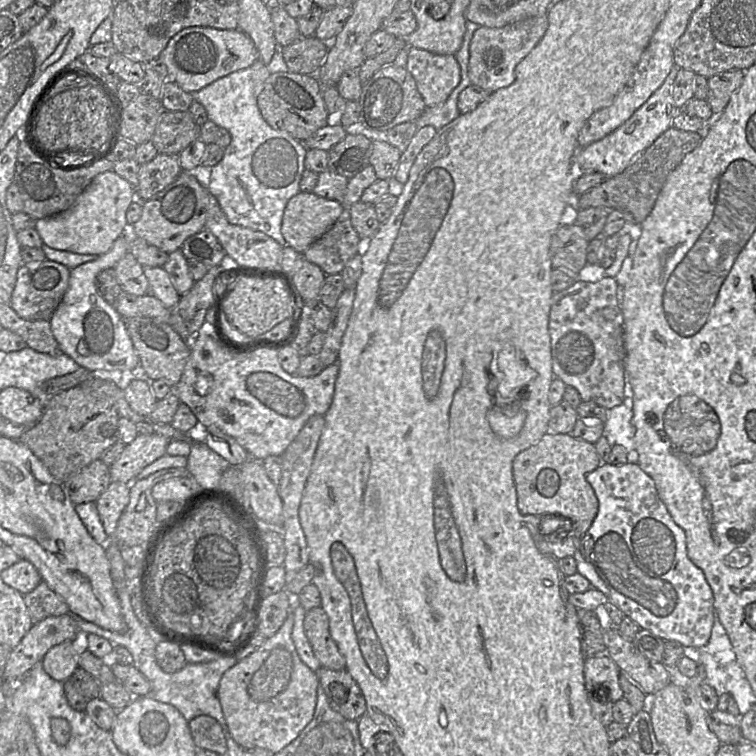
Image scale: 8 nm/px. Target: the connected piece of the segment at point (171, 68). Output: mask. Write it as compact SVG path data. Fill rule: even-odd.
M192 26L171 38L157 59L167 68L166 80L175 82L186 92L194 93L223 76L251 66L259 59L259 53L251 38L240 29Z

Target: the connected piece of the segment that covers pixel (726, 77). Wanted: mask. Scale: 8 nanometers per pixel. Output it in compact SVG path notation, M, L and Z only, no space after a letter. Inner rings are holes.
M730 70L707 78L706 102L714 115L720 116L732 94L741 86L743 79L744 72L741 70Z

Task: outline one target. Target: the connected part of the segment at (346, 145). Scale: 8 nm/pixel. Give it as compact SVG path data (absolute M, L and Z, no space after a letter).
M346 135L329 151L328 171L350 179L370 165L372 140L364 135Z

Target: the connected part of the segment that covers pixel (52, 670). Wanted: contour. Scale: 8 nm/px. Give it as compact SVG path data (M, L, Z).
M80 638L53 646L42 659L45 671L57 681L64 682L70 679L80 667L80 654L85 649L86 647L81 646Z

